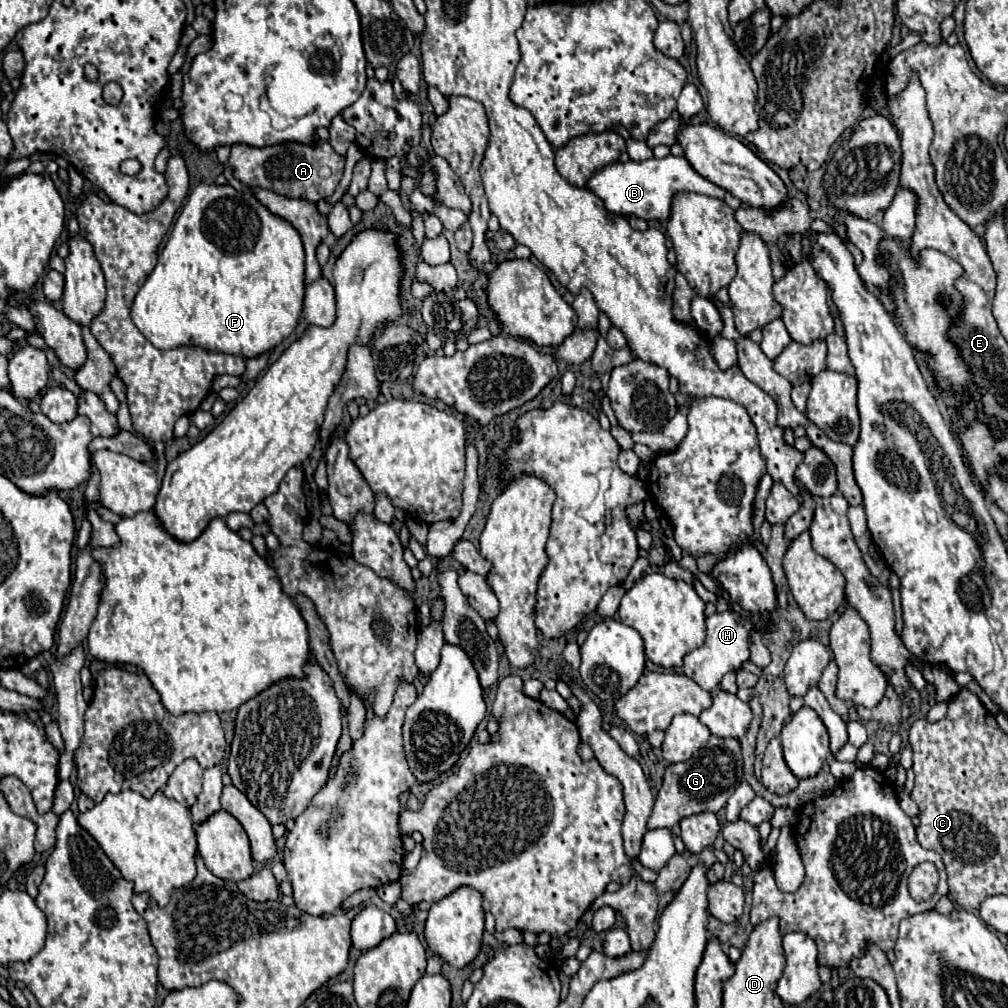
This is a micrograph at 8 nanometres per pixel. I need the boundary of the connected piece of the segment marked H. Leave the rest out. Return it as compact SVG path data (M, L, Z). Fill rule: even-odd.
M727 610L721 614L717 612L717 614L709 616L705 622L705 630L707 630L705 644L701 648L695 648L693 652L689 652L683 660L685 676L695 680L707 692L715 690L719 686L721 678L729 670L739 670L743 666L743 662L749 660L749 630L751 628L755 628L755 624L737 612Z

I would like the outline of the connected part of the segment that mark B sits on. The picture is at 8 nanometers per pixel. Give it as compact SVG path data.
M671 154L661 160L651 158L645 162L629 160L625 164L621 162L609 164L591 176L587 186L593 194L597 194L605 202L605 208L609 212L619 216L635 214L645 220L667 220L671 214L671 200L679 192L695 192L695 194L703 194L719 200L723 200L723 196L727 194L723 188L719 188L717 184L709 182L699 172L695 172L685 156L677 158Z

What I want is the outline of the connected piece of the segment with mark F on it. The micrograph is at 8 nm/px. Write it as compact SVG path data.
M199 184L189 194L157 266L137 292L131 318L159 350L199 346L207 352L257 358L279 346L295 330L303 294L305 252L297 230L287 220L271 214L257 198L247 198L247 194L237 192L229 184Z

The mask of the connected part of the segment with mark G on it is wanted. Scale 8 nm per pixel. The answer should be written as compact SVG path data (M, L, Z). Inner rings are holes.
M711 736L709 742L691 758L679 764L669 764L663 774L663 786L659 788L659 794L655 798L653 814L649 818L647 828L673 828L677 826L685 816L697 814L697 812L719 812L733 790L737 788L739 780L735 776L737 760L743 760L741 744L733 738L719 738Z

